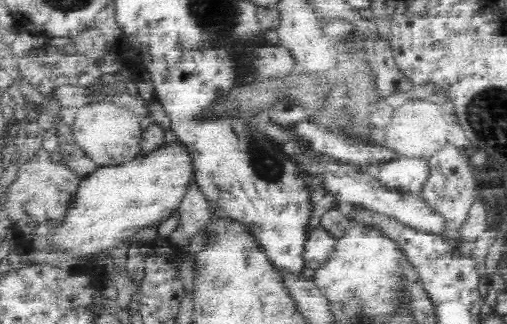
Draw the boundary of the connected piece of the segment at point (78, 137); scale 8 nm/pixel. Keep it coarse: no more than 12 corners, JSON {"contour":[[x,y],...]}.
{"contour":[[107,97],[68,113],[98,166],[140,156],[136,117]]}

